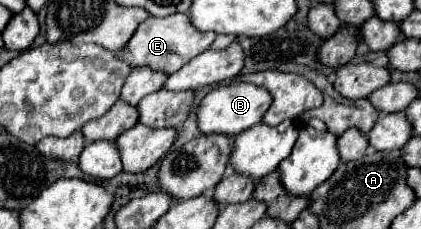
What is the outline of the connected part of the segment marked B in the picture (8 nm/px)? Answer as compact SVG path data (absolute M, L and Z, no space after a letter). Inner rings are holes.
M219 85L215 87L211 93L207 93L199 107L197 107L197 127L203 135L211 135L211 133L219 133L219 135L227 135L227 137L235 137L241 131L257 125L263 117L263 113L269 109L271 105L271 97L265 89L259 89L257 85Z

